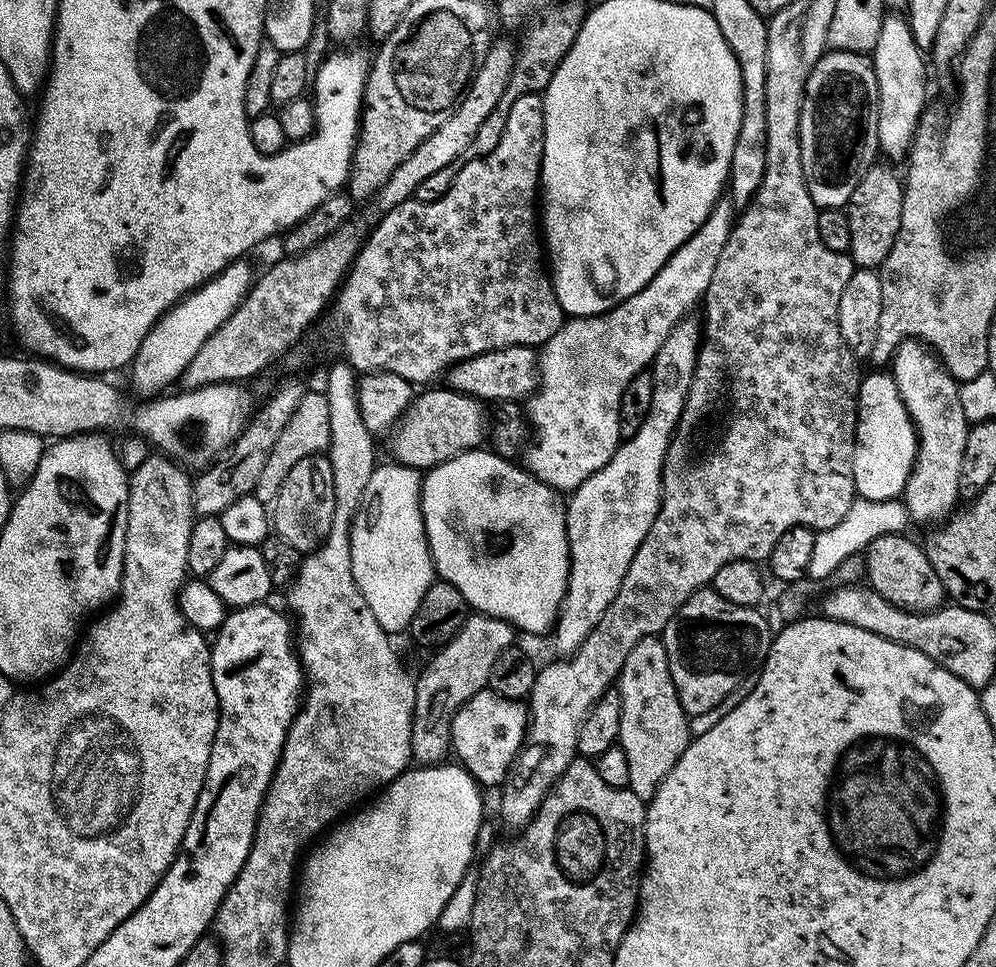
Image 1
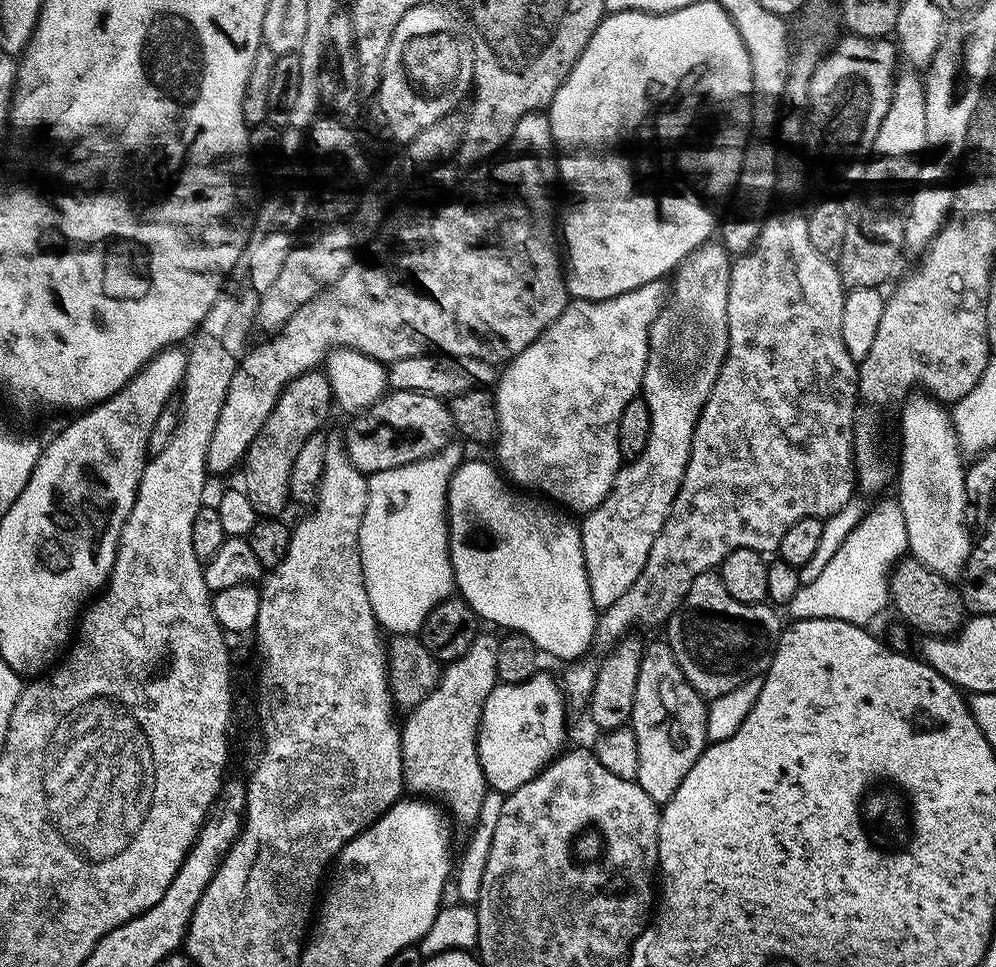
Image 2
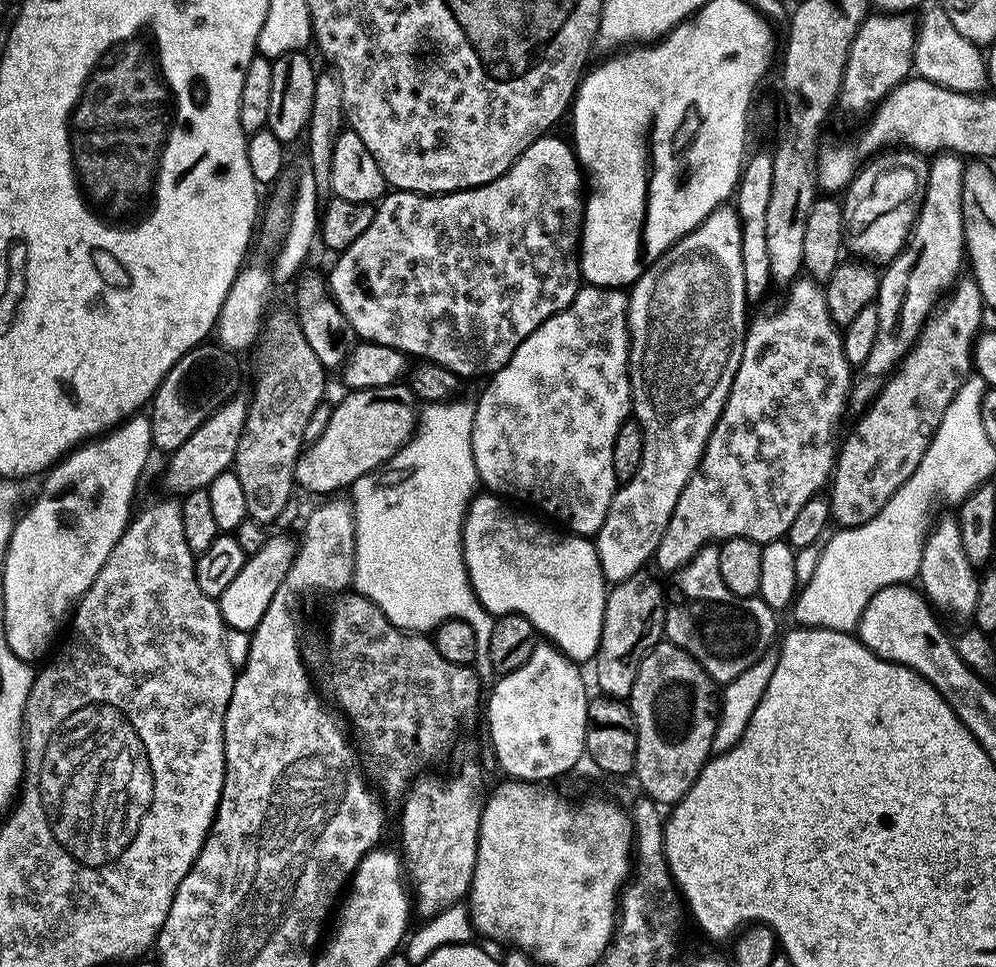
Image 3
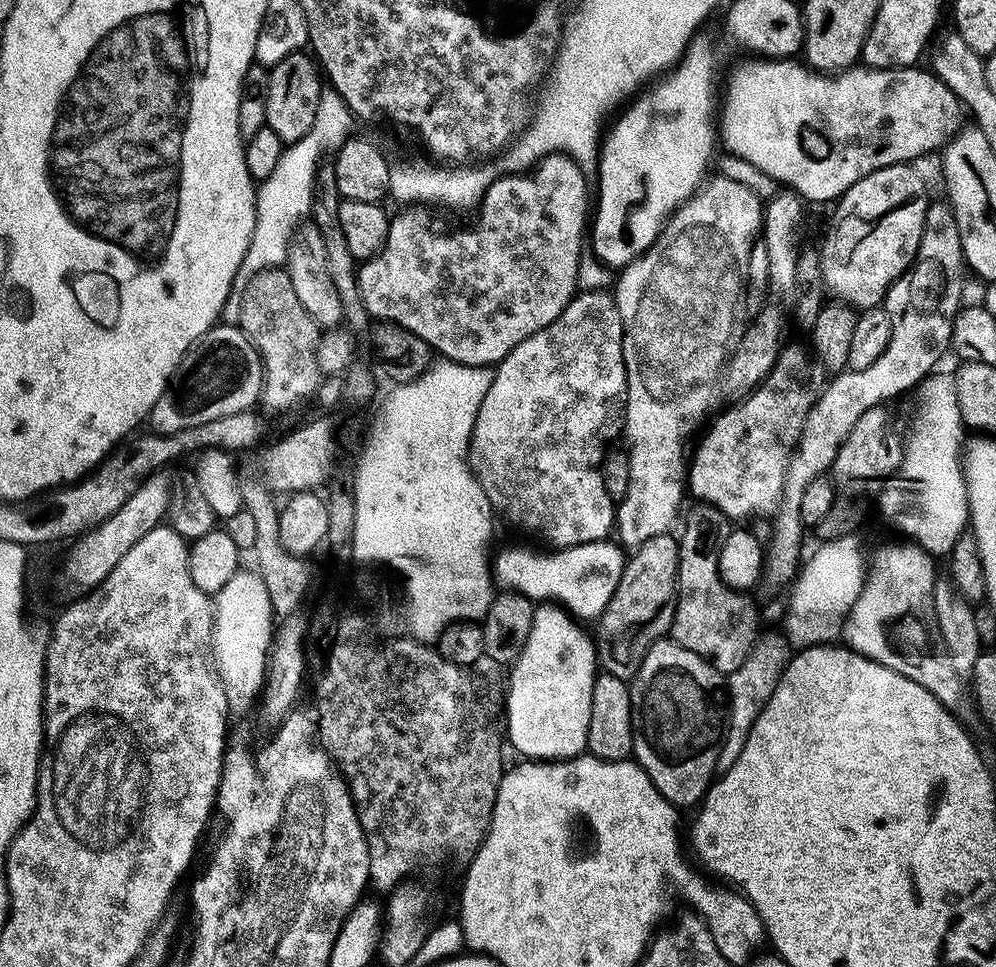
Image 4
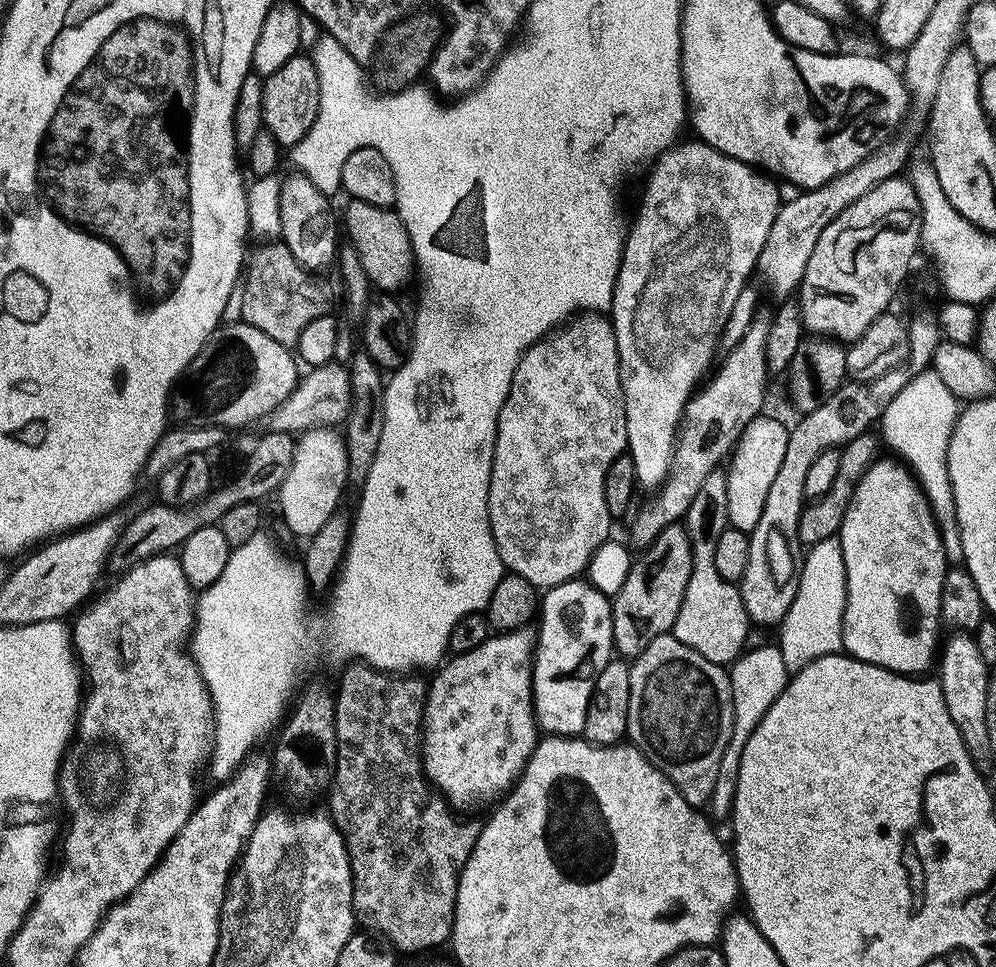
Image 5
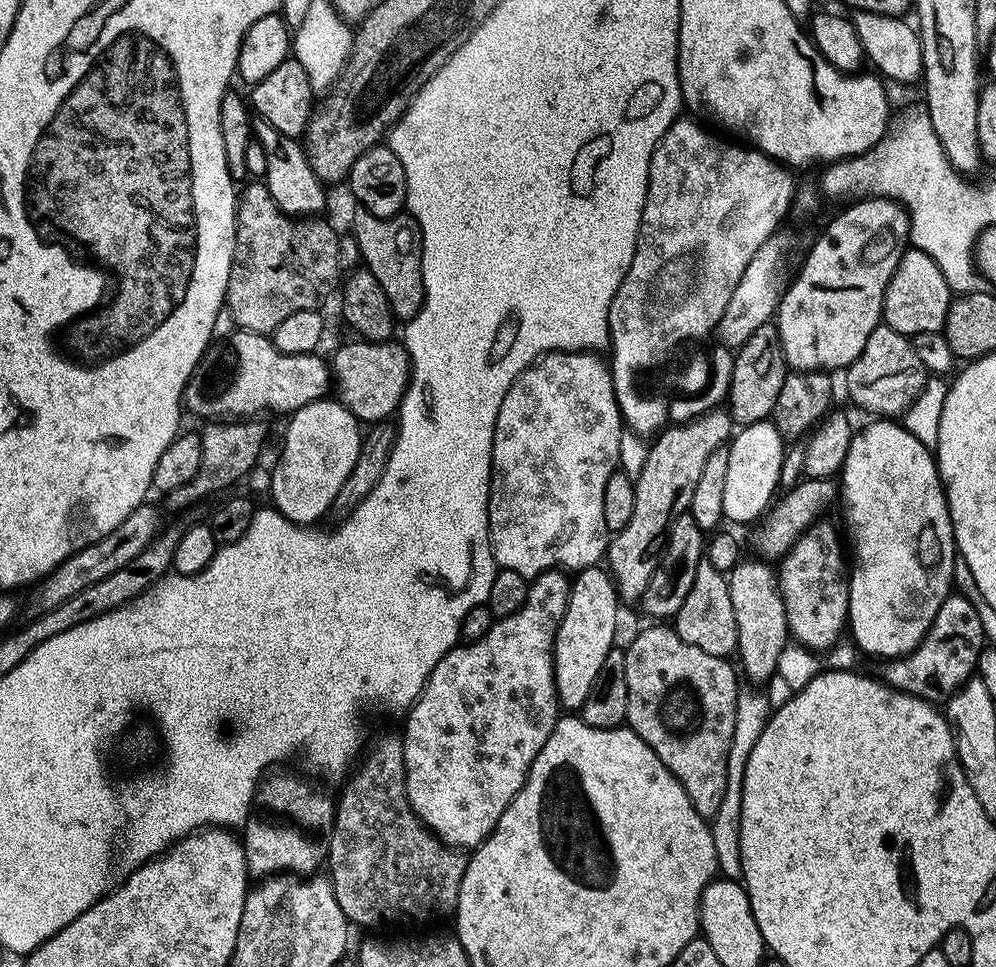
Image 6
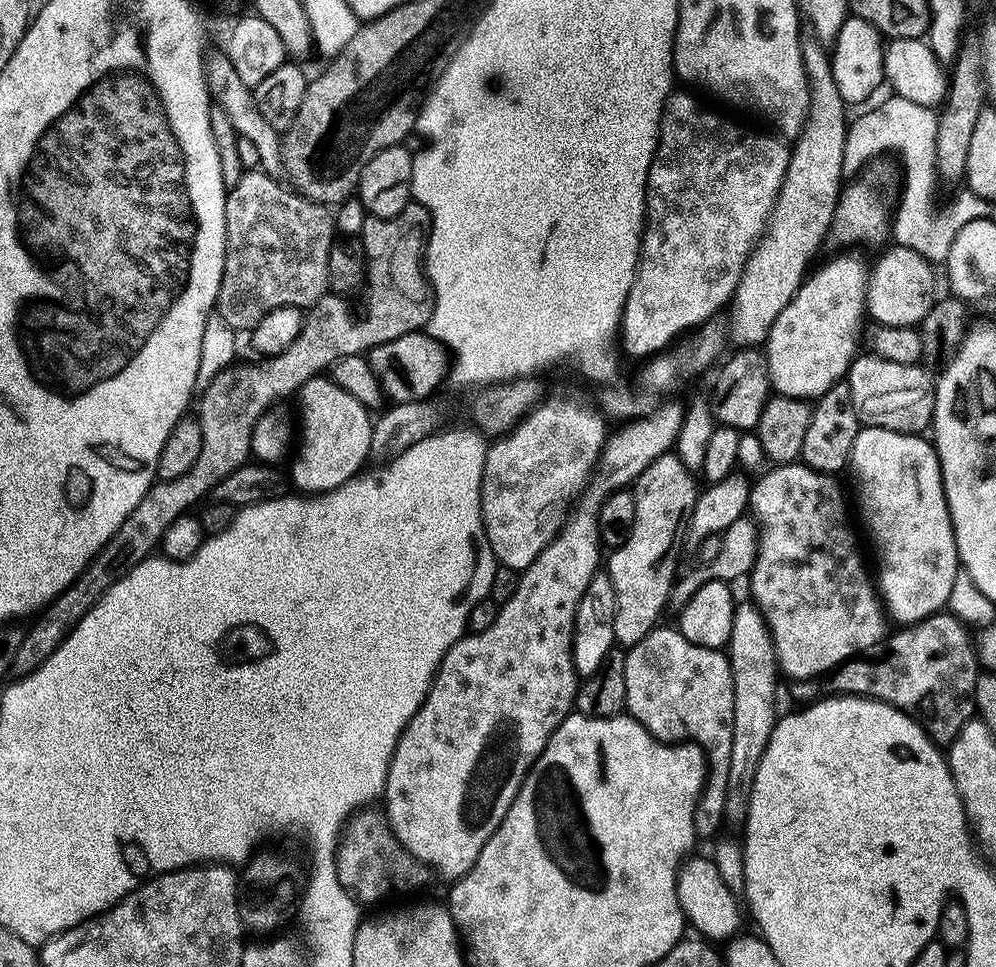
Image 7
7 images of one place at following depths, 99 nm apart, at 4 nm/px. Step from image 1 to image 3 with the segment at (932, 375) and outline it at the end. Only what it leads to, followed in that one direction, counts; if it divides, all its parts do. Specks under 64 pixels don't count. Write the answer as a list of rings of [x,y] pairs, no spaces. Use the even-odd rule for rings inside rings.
[[[950,514],[938,520],[931,525],[920,550],[919,587],[933,609],[940,611],[941,608],[952,616],[971,618],[974,614],[974,605],[978,600],[980,576],[977,569],[967,561],[962,548],[962,536],[959,534],[957,517]]]

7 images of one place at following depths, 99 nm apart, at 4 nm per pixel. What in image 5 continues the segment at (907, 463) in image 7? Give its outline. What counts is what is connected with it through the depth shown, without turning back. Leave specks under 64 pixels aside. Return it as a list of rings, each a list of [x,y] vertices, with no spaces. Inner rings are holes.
[[[877,458],[862,474],[838,533],[848,587],[844,611],[844,652],[868,664],[889,668],[892,672],[924,674],[931,664],[933,667],[938,656],[936,639],[942,629],[942,582],[950,561],[944,553],[945,537],[920,489],[920,483],[899,459],[892,459]]]

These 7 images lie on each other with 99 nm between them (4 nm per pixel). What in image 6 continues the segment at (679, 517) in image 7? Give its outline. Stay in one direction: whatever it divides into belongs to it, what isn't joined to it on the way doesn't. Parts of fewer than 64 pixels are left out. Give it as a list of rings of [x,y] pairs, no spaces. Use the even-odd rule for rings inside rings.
[[[724,410],[707,412],[689,424],[672,424],[665,427],[651,441],[652,449],[644,456],[640,473],[635,473],[634,515],[622,531],[608,541],[606,568],[616,582],[616,595],[621,601],[643,601],[646,586],[660,565],[666,533],[672,521],[692,507],[694,486],[702,478],[702,469],[714,450],[725,447],[734,435],[734,423]],[[657,439],[657,440],[656,440]],[[656,440],[656,441],[655,441]]]

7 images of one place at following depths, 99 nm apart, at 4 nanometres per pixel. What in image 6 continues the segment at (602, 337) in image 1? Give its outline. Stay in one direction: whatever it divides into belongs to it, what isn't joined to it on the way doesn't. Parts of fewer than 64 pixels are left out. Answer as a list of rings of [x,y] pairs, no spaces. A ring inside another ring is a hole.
[[[549,352],[531,364],[521,376],[504,392],[502,406],[494,426],[492,439],[492,484],[488,488],[488,537],[492,547],[492,557],[497,565],[506,570],[518,570],[518,574],[535,578],[553,570],[579,570],[599,565],[605,559],[610,533],[606,518],[602,518],[602,494],[606,491],[606,482],[610,474],[617,471],[620,460],[620,443],[624,440],[626,425],[620,415],[616,401],[616,391],[612,374],[607,363],[599,360],[592,352]]]

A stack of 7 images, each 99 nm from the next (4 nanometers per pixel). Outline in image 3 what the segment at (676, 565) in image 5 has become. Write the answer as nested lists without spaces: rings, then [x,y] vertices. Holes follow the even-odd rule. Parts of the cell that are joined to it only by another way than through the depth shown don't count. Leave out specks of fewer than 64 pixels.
[[[637,574],[626,578],[620,584],[612,584],[608,589],[604,617],[602,618],[602,638],[593,663],[597,688],[603,695],[614,700],[627,701],[634,690],[634,678],[638,678],[638,670],[646,658],[646,654],[655,644],[661,643],[664,636],[664,610],[666,607],[666,592],[652,576]]]

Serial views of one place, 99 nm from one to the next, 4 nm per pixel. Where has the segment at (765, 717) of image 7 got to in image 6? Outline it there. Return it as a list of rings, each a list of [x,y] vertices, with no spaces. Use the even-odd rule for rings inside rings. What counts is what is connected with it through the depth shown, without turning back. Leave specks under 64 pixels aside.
[[[741,559],[740,563],[727,573],[730,586],[730,603],[734,606],[734,622],[738,630],[736,652],[740,656],[739,667],[753,680],[753,685],[760,686],[763,680],[776,676],[778,658],[784,647],[790,643],[786,606],[778,583],[775,567],[763,564],[760,560]]]

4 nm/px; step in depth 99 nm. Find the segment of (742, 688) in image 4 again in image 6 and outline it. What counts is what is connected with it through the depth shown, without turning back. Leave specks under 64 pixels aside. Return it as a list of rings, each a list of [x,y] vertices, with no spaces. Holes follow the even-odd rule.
[[[760,690],[752,691],[756,692],[741,691],[740,697],[736,699],[734,738],[730,742],[730,754],[726,762],[726,794],[722,794],[718,814],[710,817],[716,866],[719,875],[730,880],[740,880],[744,874],[740,857],[740,827],[742,826],[742,790],[746,778],[746,762],[750,758],[750,750],[754,750],[754,742],[768,725],[770,715],[767,698],[760,693]]]

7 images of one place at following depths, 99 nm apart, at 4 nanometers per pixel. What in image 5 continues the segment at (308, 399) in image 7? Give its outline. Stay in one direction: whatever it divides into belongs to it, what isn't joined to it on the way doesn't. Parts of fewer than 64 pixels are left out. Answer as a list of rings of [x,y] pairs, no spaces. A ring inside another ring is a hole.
[[[330,426],[309,428],[301,433],[293,445],[290,470],[278,489],[280,510],[287,528],[301,538],[317,533],[335,515],[348,481],[348,459],[343,435]]]

